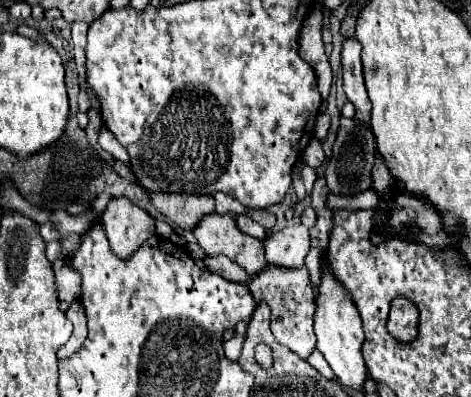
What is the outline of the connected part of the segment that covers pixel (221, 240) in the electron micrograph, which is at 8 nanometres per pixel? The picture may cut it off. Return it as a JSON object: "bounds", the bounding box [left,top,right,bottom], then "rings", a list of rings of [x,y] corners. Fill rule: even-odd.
{"bounds":[192,213,268,275],"rings":[[[212,213],[202,217],[192,233],[208,255],[226,255],[242,265],[250,275],[260,273],[268,265],[262,241],[240,233],[236,215],[232,213]]]}

